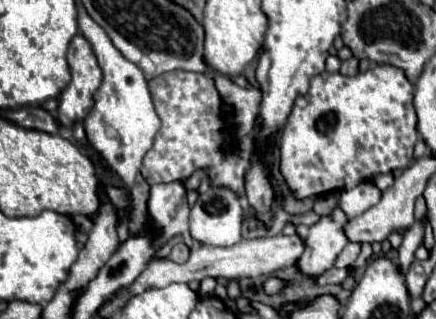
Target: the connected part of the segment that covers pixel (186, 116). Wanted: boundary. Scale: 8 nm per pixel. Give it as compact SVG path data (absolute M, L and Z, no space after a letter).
M171 71L147 81L155 111L161 119L161 129L155 135L153 147L147 151L141 167L141 175L149 185L185 181L195 171L205 169L211 187L227 187L235 191L239 199L245 197L245 173L251 167L249 159L239 157L235 151L225 151L227 127L221 119L221 95L215 83L207 75L189 71Z

